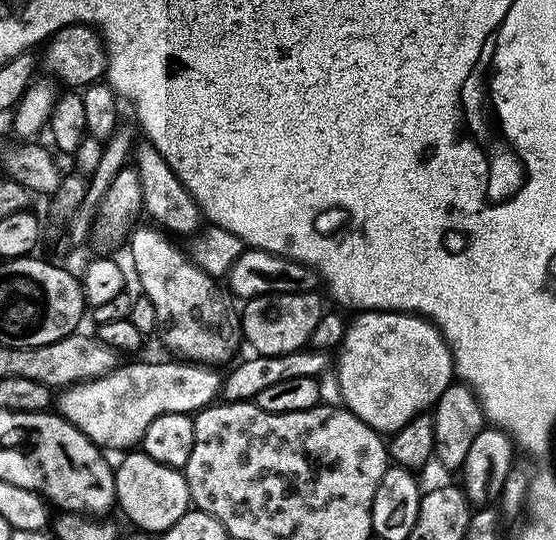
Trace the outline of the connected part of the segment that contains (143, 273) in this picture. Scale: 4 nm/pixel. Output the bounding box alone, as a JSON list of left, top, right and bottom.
[128,228,240,368]

